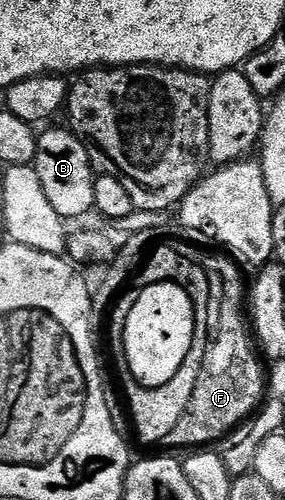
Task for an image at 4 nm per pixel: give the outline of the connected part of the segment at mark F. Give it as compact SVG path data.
M201 247L194 254L203 262L205 276L209 279L209 297L213 297L213 301L208 302L207 323L203 326L204 332L209 332L209 342L205 345L205 353L200 354L201 369L193 382L191 403L187 403L185 414L165 436L166 446L208 446L205 445L208 441L217 441L224 433L232 434L262 404L266 396L265 377L261 374L258 354L243 312L243 285L241 289L241 277L236 269L238 266L228 256L212 257Z

